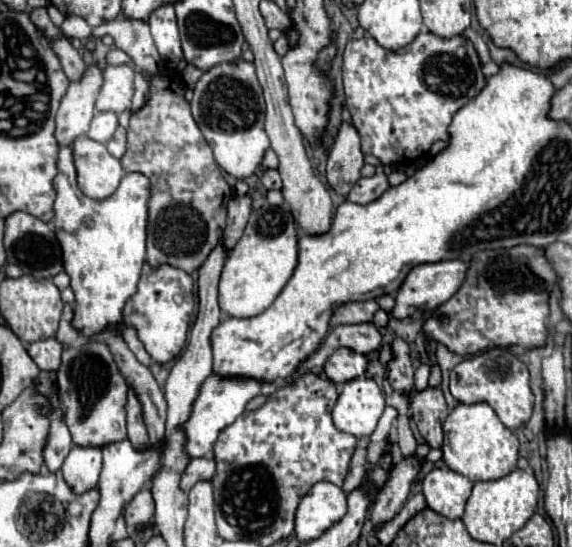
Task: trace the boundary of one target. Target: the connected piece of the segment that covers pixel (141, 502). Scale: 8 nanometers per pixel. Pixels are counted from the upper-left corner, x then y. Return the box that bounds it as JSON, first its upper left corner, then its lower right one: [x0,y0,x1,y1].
[125,488,155,526]

